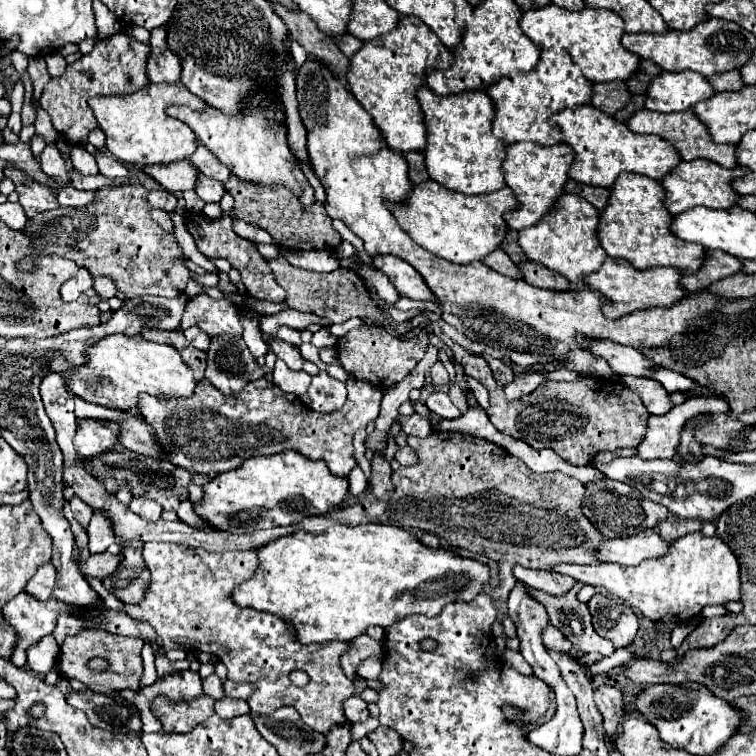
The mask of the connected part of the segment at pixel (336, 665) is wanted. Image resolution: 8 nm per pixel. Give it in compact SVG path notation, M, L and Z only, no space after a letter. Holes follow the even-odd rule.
M144 543L144 561L152 571L150 589L138 605L126 605L126 613L134 619L148 621L156 633L160 643L166 651L170 649L184 649L184 651L198 651L210 653L218 657L228 667L228 679L240 683L254 683L254 695L248 699L250 713L254 715L270 715L278 707L292 705L300 713L302 721L312 727L314 731L330 731L330 727L338 727L338 723L346 721L342 711L342 703L354 695L354 683L342 673L340 657L350 649L350 643L324 643L324 645L302 645L294 639L294 627L278 615L270 615L266 611L254 611L252 607L238 607L230 599L236 585L244 583L246 579L254 577L258 569L258 553L254 549L248 551L224 551L224 553L208 553L198 551L188 545L180 543ZM294 669L302 669L310 675L310 683L306 687L296 687L288 675Z

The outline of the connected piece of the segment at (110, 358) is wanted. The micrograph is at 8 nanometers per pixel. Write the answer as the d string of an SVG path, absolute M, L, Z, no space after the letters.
M108 335L102 341L98 341L94 347L88 349L88 363L84 367L66 371L66 377L70 381L66 381L68 391L82 397L88 403L96 403L102 407L110 407L110 409L136 409L138 407L138 399L140 393L148 393L160 399L172 399L172 397L188 397L194 395L194 387L196 387L196 379L192 377L192 369L184 363L182 355L170 347L170 345L158 345L158 343L150 343L144 337L128 337L128 335Z

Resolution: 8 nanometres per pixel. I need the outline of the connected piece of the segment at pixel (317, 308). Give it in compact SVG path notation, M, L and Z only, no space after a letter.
M276 257L268 261L270 269L276 275L276 281L286 289L286 303L288 307L296 311L308 311L318 317L330 319L332 323L344 323L352 317L370 317L370 319L380 319L382 313L372 301L364 281L352 271L352 269L336 269L332 273L316 273L308 269L300 269L290 265L284 257Z

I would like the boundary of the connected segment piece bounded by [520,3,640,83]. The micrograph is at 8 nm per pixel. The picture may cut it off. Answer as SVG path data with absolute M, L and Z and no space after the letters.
M552 3L552 5L542 7L542 9L530 9L530 11L526 11L522 15L522 19L520 19L520 27L536 43L536 46L540 48L540 57L542 57L542 49L562 47L562 49L566 49L572 55L574 63L582 69L584 77L590 79L592 83L616 81L616 79L626 81L638 69L638 65L640 65L640 57L636 57L634 53L630 53L630 51L626 51L622 47L620 39L624 35L624 21L622 21L622 17L618 13L612 13L610 9L590 9L590 7L586 7L582 11L568 11L568 9L562 9L562 7L558 7L558 5Z

